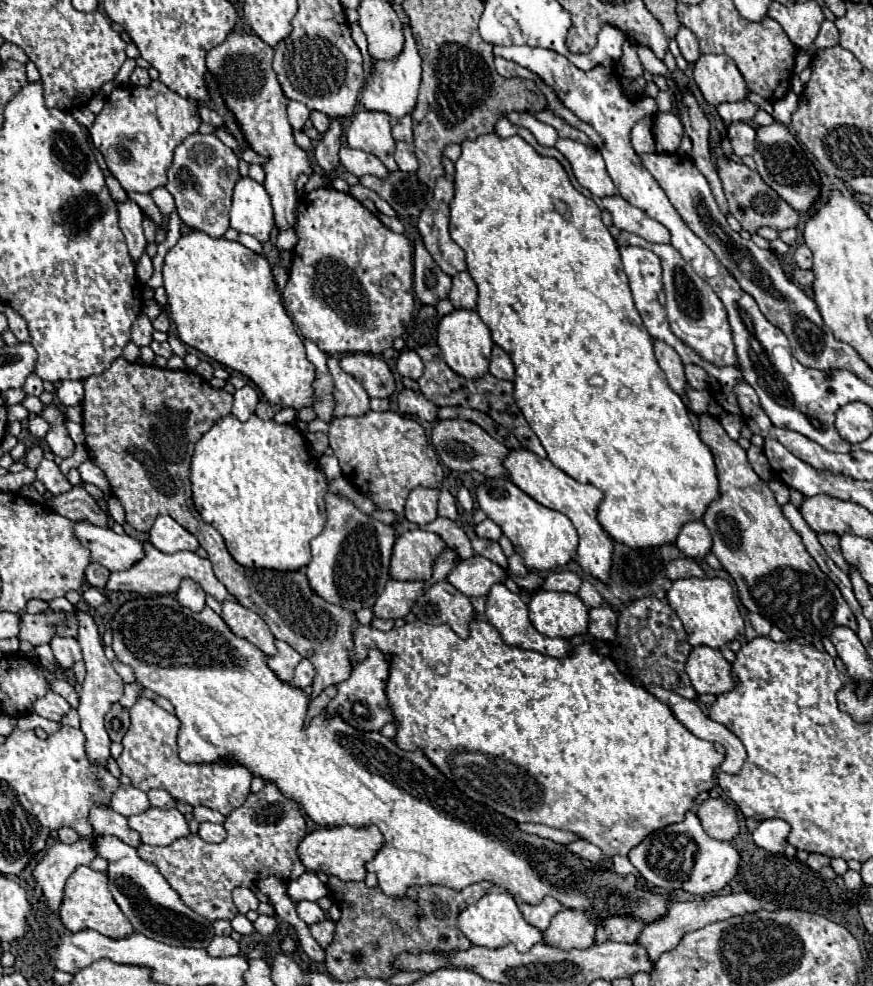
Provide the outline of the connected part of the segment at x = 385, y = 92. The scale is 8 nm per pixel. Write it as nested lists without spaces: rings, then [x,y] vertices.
[[[405,38],[405,48],[403,52],[391,60],[391,62],[375,62],[373,72],[367,78],[367,84],[361,94],[361,102],[365,110],[377,110],[385,112],[391,116],[391,122],[397,122],[405,114],[411,114],[415,104],[417,104],[417,94],[419,94],[419,84],[421,84],[421,56],[417,52],[415,40]]]

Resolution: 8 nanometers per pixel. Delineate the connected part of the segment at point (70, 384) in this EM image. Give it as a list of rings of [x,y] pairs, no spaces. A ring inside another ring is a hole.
[[[65,380],[59,390],[57,398],[61,400],[63,406],[75,406],[83,402],[83,382],[81,380]]]

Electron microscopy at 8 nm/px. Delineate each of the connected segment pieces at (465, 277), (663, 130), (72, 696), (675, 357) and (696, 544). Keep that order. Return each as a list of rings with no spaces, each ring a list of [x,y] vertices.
[[[467,272],[453,276],[453,288],[449,300],[457,310],[475,310],[477,308],[477,286]]]
[[[659,112],[655,116],[653,136],[659,154],[675,154],[683,138],[683,124],[673,112]]]
[[[47,678],[47,682],[49,682],[49,688],[53,690],[53,692],[57,692],[57,694],[61,694],[69,704],[71,704],[71,708],[77,708],[79,706],[79,698],[77,698],[77,692],[75,692],[75,688],[67,682],[67,680],[59,680],[59,678]]]
[[[655,340],[655,356],[657,356],[657,362],[659,362],[661,370],[663,370],[665,376],[667,376],[669,386],[671,386],[679,396],[683,396],[685,390],[687,390],[687,380],[685,380],[683,362],[681,362],[679,354],[677,354],[671,346],[667,346],[665,342]]]
[[[701,520],[687,522],[681,528],[675,544],[689,558],[705,558],[711,550],[711,534]]]

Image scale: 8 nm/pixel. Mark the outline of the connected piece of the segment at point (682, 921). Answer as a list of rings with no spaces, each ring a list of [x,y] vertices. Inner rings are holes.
[[[739,892],[739,894],[729,894],[729,896],[711,896],[711,898],[695,898],[691,902],[673,902],[669,906],[669,912],[665,918],[653,922],[653,924],[647,924],[645,930],[641,930],[639,938],[637,938],[637,944],[641,944],[647,954],[649,954],[649,960],[651,962],[657,962],[657,958],[663,954],[663,952],[669,952],[673,950],[673,946],[677,946],[677,942],[687,934],[687,932],[693,932],[693,930],[699,930],[707,924],[713,924],[713,922],[719,922],[719,920],[727,920],[731,916],[737,916],[737,914],[745,914],[745,912],[755,912],[755,910],[775,910],[779,906],[789,906],[789,904],[775,904],[775,902],[769,902],[765,898],[755,898],[747,892]]]

